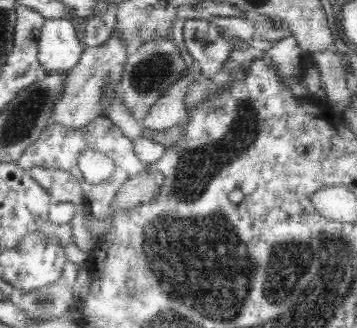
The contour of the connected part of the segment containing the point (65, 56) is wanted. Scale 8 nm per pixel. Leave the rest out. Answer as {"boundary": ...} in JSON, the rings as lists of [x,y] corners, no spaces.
{"boundary":[[[72,16],[44,23],[37,53],[43,73],[66,73],[78,63],[86,49],[80,30],[80,23]]]}

